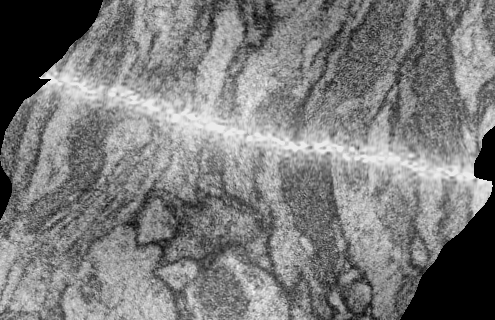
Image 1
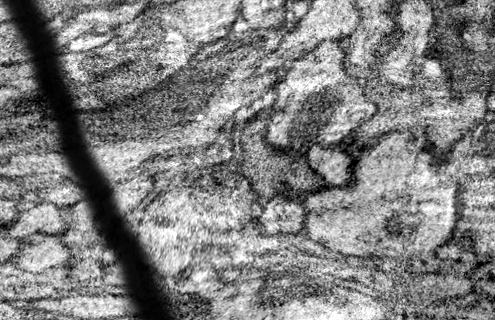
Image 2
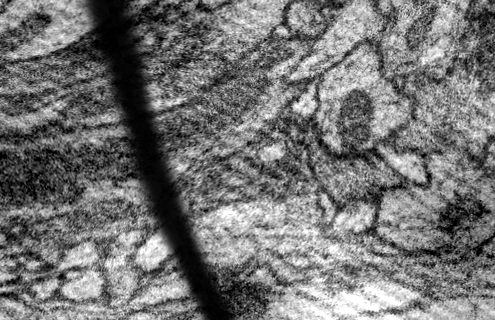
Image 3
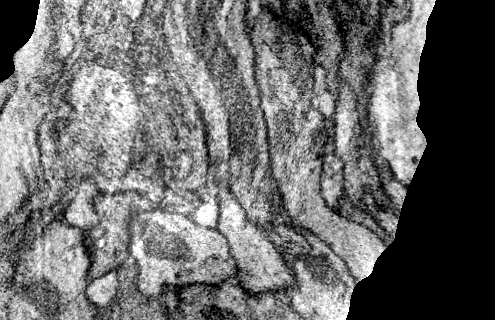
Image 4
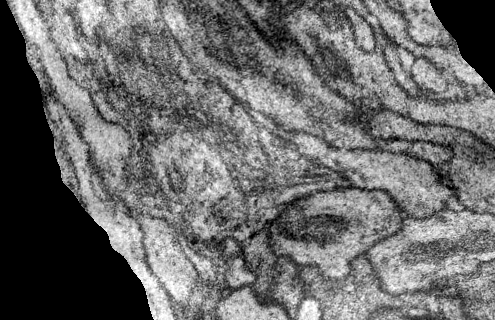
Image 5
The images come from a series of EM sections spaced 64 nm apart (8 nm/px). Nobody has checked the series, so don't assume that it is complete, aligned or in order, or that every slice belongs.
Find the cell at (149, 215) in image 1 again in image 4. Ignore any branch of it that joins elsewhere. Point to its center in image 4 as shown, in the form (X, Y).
(82, 214)

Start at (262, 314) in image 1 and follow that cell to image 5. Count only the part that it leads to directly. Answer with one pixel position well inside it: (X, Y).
(333, 228)

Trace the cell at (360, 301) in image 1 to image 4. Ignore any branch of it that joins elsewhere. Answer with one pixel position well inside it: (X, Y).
(287, 241)

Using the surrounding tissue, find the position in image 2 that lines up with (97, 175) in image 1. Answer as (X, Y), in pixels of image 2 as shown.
(281, 278)

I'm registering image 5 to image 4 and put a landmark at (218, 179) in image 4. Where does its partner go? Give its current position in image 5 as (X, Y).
(329, 154)

